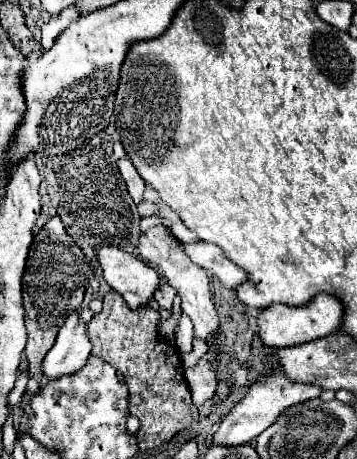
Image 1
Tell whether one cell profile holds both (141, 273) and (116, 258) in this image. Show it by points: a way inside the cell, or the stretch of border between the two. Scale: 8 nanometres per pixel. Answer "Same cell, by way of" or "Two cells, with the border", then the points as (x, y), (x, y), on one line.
Same cell, by way of (129, 265)

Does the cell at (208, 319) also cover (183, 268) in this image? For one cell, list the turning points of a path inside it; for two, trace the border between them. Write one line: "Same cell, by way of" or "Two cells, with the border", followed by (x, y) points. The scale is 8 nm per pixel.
Same cell, by way of (199, 295)

